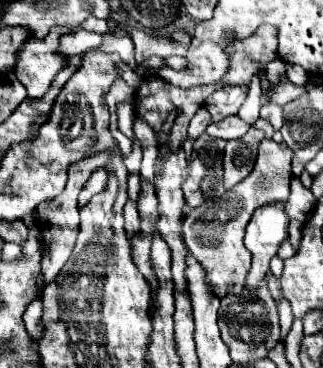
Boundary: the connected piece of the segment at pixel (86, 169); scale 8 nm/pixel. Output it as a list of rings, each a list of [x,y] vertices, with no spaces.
[[[99,153],[95,157],[87,157],[83,161],[77,161],[75,165],[71,165],[67,169],[67,185],[63,189],[61,195],[53,197],[51,201],[45,201],[37,207],[37,221],[39,221],[39,231],[43,235],[43,261],[41,261],[41,271],[45,277],[45,283],[51,283],[59,271],[63,269],[63,265],[67,263],[73,247],[75,247],[75,239],[79,233],[79,193],[85,187],[85,183],[89,181],[91,173],[103,167],[103,161],[107,161],[107,153]]]

